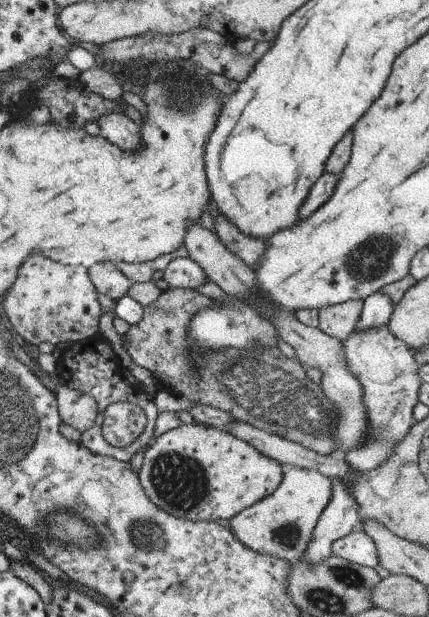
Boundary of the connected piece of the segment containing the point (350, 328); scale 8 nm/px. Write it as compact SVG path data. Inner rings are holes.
M360 299L328 305L319 310L318 328L334 339L346 342L358 325L362 308L363 301Z

